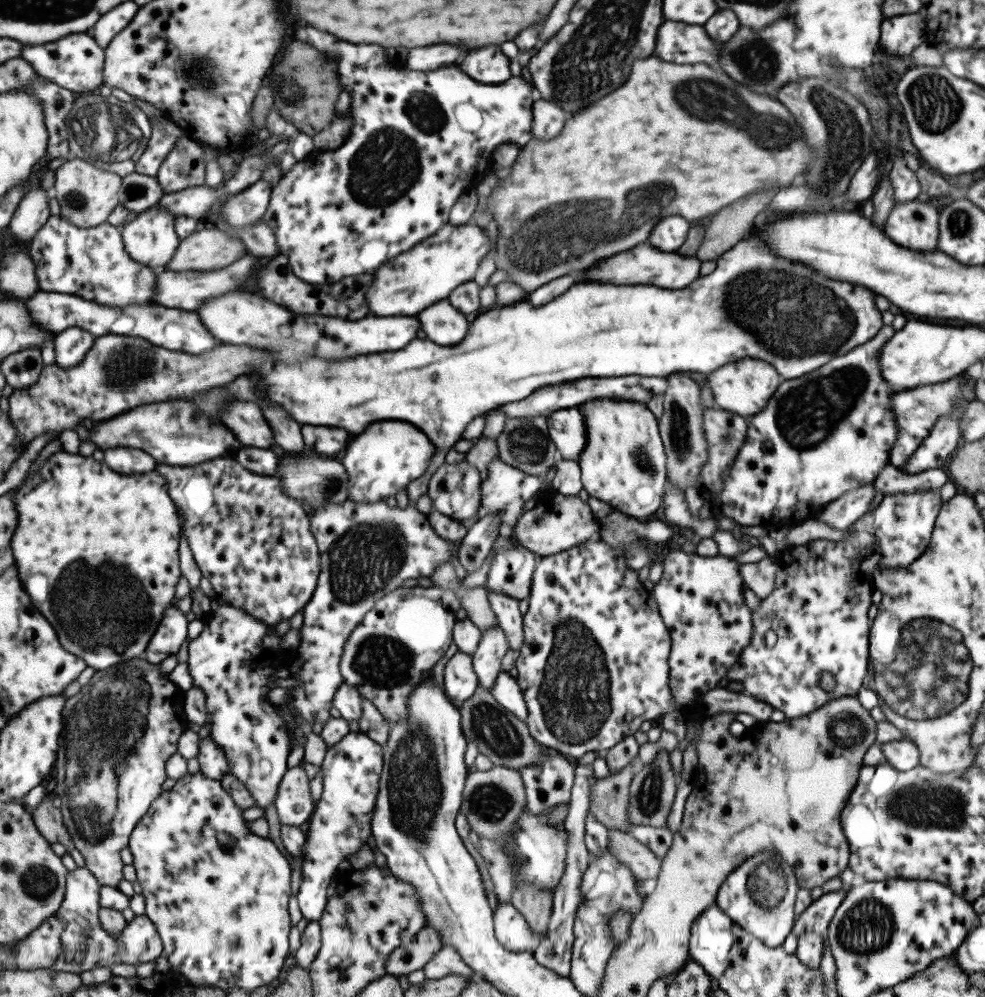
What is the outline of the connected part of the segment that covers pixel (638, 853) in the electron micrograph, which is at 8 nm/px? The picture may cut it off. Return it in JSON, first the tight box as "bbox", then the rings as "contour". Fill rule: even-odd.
{"bbox":[607,829,661,881],"contour":[[[608,829],[607,845],[613,849],[615,860],[627,866],[635,881],[657,878],[661,860],[628,833]]]}

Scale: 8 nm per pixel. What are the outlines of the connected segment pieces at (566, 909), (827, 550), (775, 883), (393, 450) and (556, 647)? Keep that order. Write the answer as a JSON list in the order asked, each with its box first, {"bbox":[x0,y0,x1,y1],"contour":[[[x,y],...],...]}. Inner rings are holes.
[{"bbox":[533,763,592,977],"contour":[[[577,763],[574,765],[574,779],[572,787],[570,788],[570,797],[568,800],[569,810],[567,816],[561,823],[561,831],[567,838],[567,852],[565,854],[565,861],[561,876],[558,882],[557,890],[552,895],[552,907],[548,925],[546,928],[545,937],[541,943],[535,947],[533,956],[534,960],[541,966],[552,970],[555,974],[562,977],[567,977],[570,971],[570,955],[571,944],[574,936],[572,933],[572,924],[574,916],[580,903],[579,885],[581,885],[581,875],[588,866],[588,857],[586,856],[586,847],[584,846],[584,822],[587,815],[589,803],[590,778],[592,775],[592,766],[581,765]]]},{"bbox":[725,490,941,720],"contour":[[[924,490],[923,492],[912,492],[911,494],[885,494],[877,504],[877,507],[870,513],[865,513],[861,519],[857,519],[851,526],[849,526],[845,532],[846,536],[841,540],[829,541],[825,539],[815,539],[801,545],[787,545],[777,557],[777,572],[774,578],[774,589],[763,599],[760,599],[759,606],[755,611],[750,611],[751,622],[752,622],[752,637],[750,641],[738,652],[737,662],[734,662],[725,678],[729,681],[739,682],[743,689],[739,692],[751,695],[752,697],[761,699],[762,701],[768,702],[773,710],[780,710],[785,714],[784,718],[791,720],[792,718],[801,718],[802,715],[813,712],[816,708],[819,708],[822,704],[839,698],[840,696],[853,696],[857,694],[857,690],[863,685],[863,677],[867,674],[867,659],[868,659],[868,632],[869,632],[869,618],[867,612],[869,607],[872,605],[869,594],[873,589],[871,585],[872,572],[877,568],[894,569],[897,567],[907,566],[910,562],[917,558],[917,555],[921,554],[922,550],[926,547],[929,542],[930,534],[934,525],[935,517],[937,516],[939,507],[941,506],[941,499],[939,498],[938,490]],[[773,611],[773,620],[768,619],[768,614]],[[771,630],[775,632],[776,642],[767,648],[765,645],[764,637],[765,632]],[[822,672],[830,672],[835,684],[830,691],[823,690],[819,684],[819,677]]]},{"bbox":[715,852,798,948],"contour":[[[757,852],[745,859],[719,886],[715,904],[745,932],[769,948],[781,947],[797,920],[794,900],[798,892],[791,867],[773,852]]]},{"bbox":[339,420,436,504],"contour":[[[385,420],[369,424],[359,436],[355,436],[339,462],[347,472],[347,501],[371,504],[394,496],[413,480],[421,477],[429,467],[429,459],[436,446],[416,426],[402,420]]]},{"bbox":[515,538,675,759],"contour":[[[592,538],[563,552],[538,558],[532,572],[527,600],[527,612],[522,617],[523,642],[515,659],[515,668],[518,672],[515,680],[526,704],[527,714],[524,723],[533,740],[547,748],[557,750],[559,754],[567,756],[566,758],[577,759],[585,752],[605,752],[616,742],[632,736],[643,720],[657,720],[657,717],[675,708],[667,686],[668,666],[666,662],[670,651],[670,636],[666,626],[662,623],[662,618],[657,611],[657,602],[652,599],[652,593],[639,583],[637,571],[627,568],[623,550],[617,550],[602,540]]]}]

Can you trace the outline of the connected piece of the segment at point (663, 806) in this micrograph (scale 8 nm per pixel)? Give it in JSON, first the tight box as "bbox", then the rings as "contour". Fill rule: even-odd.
{"bbox":[627,751,676,828],"contour":[[[657,751],[653,762],[645,764],[641,771],[632,775],[628,788],[627,819],[631,825],[661,828],[665,826],[667,816],[676,793],[675,773],[669,764],[669,752]]]}

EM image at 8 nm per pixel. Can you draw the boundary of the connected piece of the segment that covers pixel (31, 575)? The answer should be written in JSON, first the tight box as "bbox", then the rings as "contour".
{"bbox":[12,451,181,671],"contour":[[[67,451],[54,452],[35,472],[31,472],[25,478],[24,485],[15,491],[17,510],[21,514],[21,530],[17,530],[17,536],[12,537],[12,549],[17,564],[21,566],[21,578],[25,578],[25,588],[29,590],[29,596],[33,602],[37,602],[37,609],[56,627],[57,634],[64,647],[73,654],[80,655],[88,662],[88,666],[96,671],[102,671],[145,655],[152,638],[160,628],[164,620],[165,611],[173,605],[173,590],[181,576],[179,572],[179,560],[177,560],[177,536],[179,536],[179,518],[173,506],[173,498],[167,490],[167,478],[159,474],[157,470],[149,474],[119,474],[111,470],[105,462],[97,462],[95,458],[87,458],[81,454]]]}

